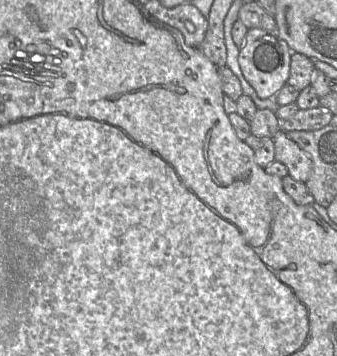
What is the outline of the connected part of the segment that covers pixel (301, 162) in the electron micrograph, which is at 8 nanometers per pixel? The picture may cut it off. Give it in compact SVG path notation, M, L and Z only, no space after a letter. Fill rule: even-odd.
M283 130L277 132L272 139L275 146L275 160L287 167L288 175L293 179L306 183L312 173L312 161L308 154Z

